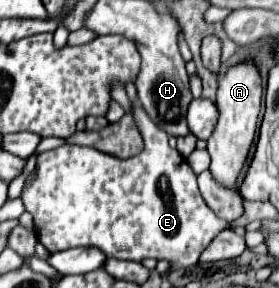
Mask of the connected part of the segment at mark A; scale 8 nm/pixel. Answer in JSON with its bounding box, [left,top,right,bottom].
[208,62,262,192]

